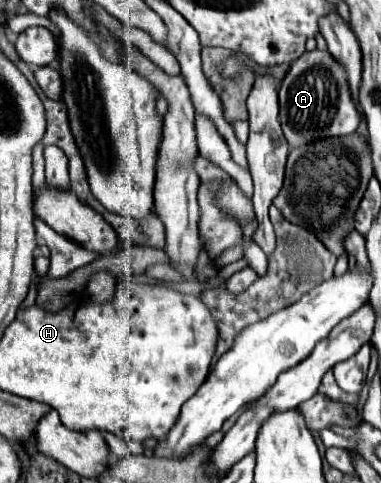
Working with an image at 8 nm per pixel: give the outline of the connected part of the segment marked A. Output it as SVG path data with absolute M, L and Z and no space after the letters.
M305 51L295 59L281 81L279 87L279 107L281 107L281 127L289 147L301 147L317 137L349 135L357 131L361 123L361 113L351 97L345 67L333 59L329 51Z

